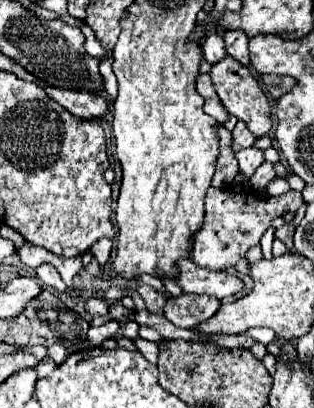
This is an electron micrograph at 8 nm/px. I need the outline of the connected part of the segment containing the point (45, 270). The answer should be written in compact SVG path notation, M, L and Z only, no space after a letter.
M50 264L38 266L38 268L36 268L36 276L42 280L42 284L46 284L46 286L58 290L58 292L66 292L66 284L62 282L62 278L60 278L60 274L56 272L54 266L50 266Z

